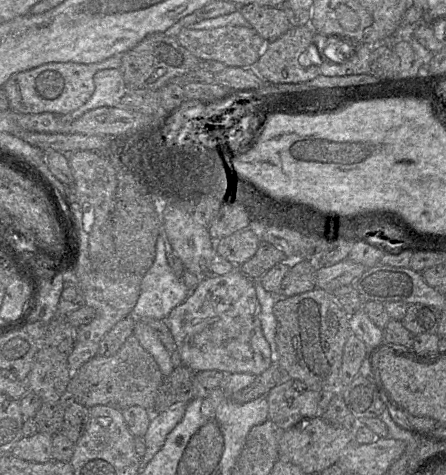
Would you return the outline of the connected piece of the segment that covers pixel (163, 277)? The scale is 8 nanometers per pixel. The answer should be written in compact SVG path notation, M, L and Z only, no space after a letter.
M158 235L156 240L156 252L153 264L143 275L140 284L140 294L132 315L137 319L155 318L166 320L170 312L179 304L181 304L189 295L189 291L182 281L178 278L167 262L165 246L162 236Z

